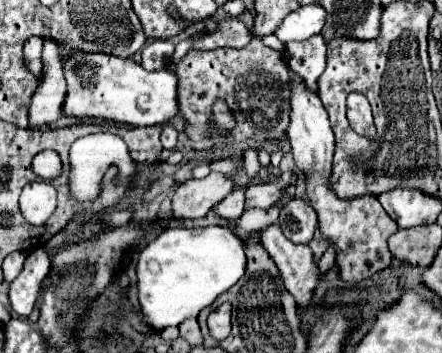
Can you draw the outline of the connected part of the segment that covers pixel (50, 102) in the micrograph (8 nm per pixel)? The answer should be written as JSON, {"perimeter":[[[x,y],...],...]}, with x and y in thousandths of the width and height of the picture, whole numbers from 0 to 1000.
{"perimeter":[[[100,116],[100,212],[72,275],[68,354],[109,354],[140,331],[140,292],[149,275],[149,224],[140,178],[131,173],[131,133]]]}

